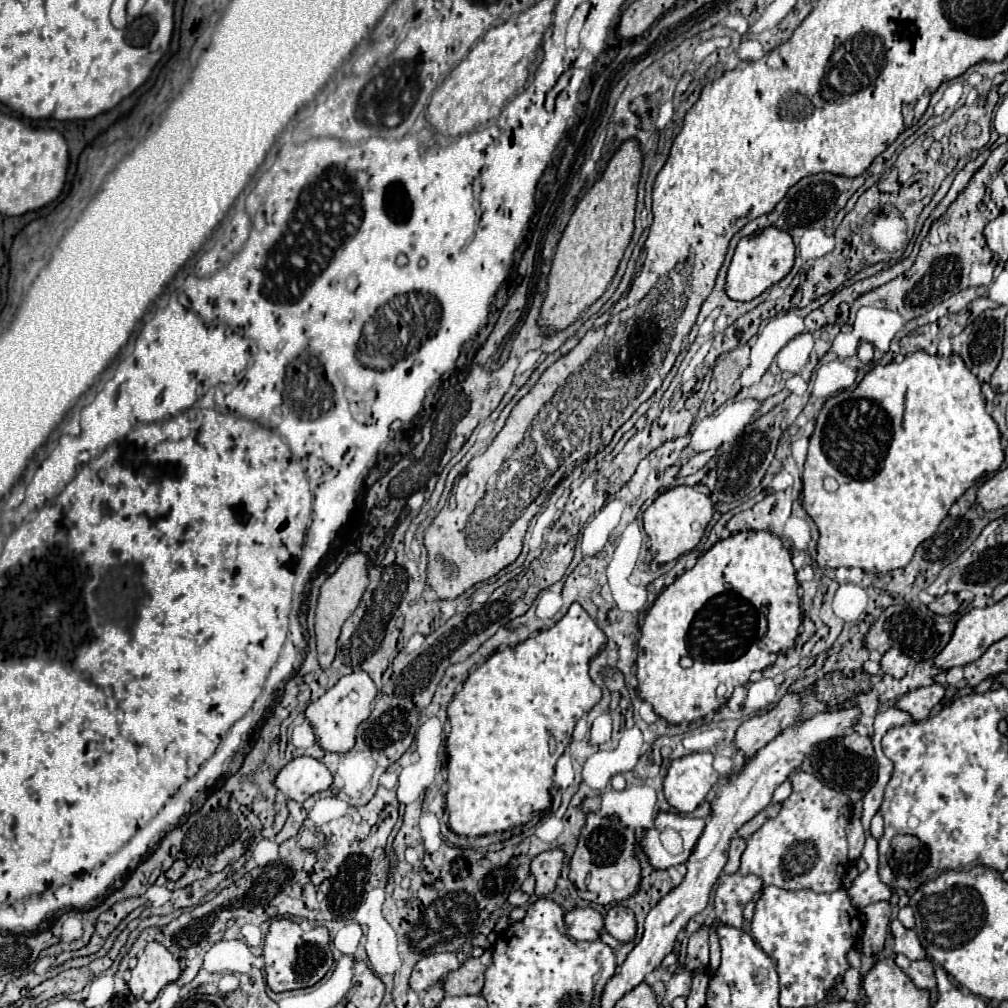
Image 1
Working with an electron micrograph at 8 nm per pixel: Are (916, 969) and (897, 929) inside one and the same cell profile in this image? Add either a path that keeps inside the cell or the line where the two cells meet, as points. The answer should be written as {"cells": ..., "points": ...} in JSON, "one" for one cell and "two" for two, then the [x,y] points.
{"cells":"two","points":[[897,955],[903,954],[904,956],[906,956],[906,958],[909,958],[910,960],[929,959]]}

